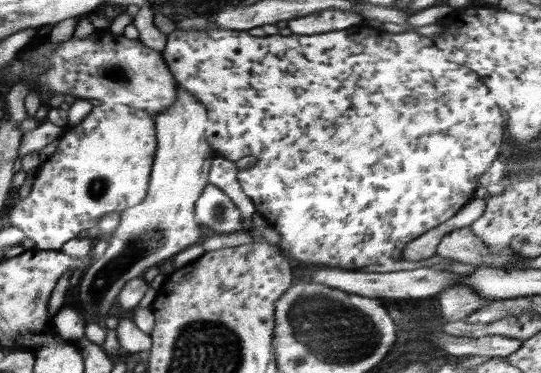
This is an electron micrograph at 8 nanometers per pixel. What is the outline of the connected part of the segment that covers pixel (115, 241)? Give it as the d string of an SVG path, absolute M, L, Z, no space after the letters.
M180 85L176 93L174 105L153 115L157 148L146 197L138 205L121 212L120 223L111 233L106 251L80 278L76 309L87 323L98 323L108 317L110 307L130 279L142 276L152 266L171 261L202 235L195 219L195 203L209 185L208 173L216 152L205 136L209 121L204 105Z

